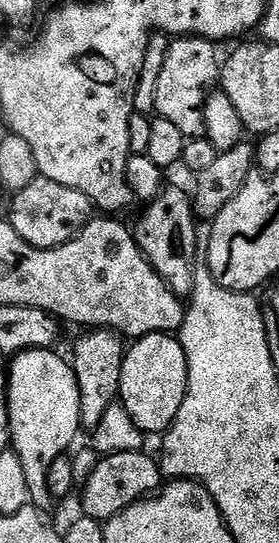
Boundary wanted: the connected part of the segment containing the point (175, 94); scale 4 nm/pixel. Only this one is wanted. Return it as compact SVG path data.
M176 38L169 43L165 62L158 76L155 111L159 119L174 122L185 138L200 138L204 131L204 103L220 84L222 52L215 43L199 38Z

